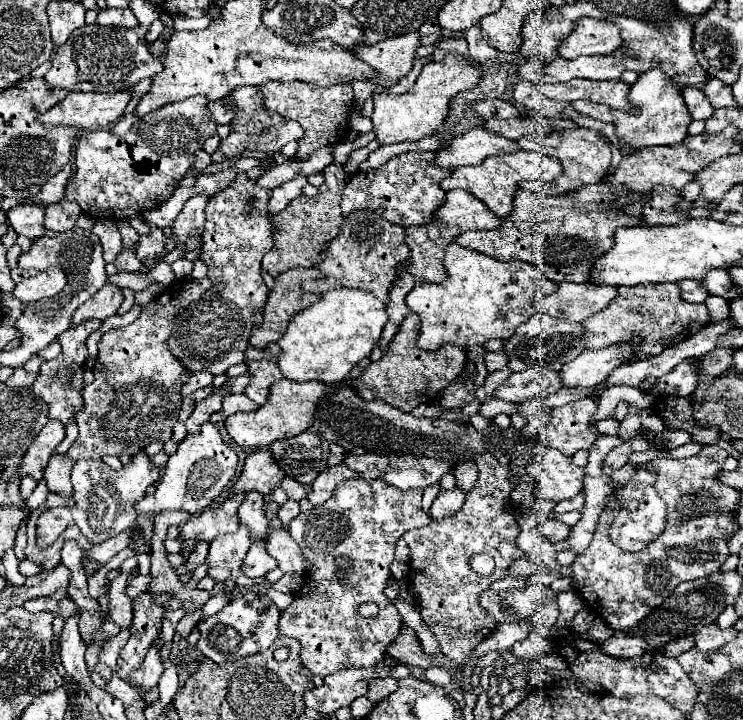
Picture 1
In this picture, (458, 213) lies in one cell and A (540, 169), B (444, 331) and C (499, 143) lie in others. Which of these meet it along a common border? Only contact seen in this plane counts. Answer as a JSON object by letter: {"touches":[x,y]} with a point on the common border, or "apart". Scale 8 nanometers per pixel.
{"A":{"touches":[477,199]},"B":{"touches":[444,268]},"C":"apart"}

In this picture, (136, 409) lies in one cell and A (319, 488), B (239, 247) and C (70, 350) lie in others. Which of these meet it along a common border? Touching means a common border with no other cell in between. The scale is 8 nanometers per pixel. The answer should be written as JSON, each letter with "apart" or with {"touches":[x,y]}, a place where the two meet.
{"A":"apart","B":{"touches":[183,313]},"C":{"touches":[82,401]}}

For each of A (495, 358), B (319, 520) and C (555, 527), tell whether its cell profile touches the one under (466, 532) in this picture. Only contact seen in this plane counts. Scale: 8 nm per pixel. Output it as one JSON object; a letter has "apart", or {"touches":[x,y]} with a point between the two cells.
{"A":"apart","B":{"touches":[417,527]},"C":"apart"}

